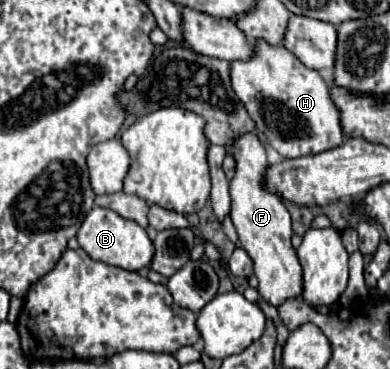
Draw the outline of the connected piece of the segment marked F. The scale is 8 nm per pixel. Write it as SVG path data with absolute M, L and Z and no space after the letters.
M245 134L227 146L229 154L237 160L237 172L231 180L231 220L239 234L239 244L247 250L255 264L255 276L259 280L261 298L279 308L287 300L301 298L303 294L303 268L297 252L291 246L291 216L277 194L263 190L263 172L267 168L265 146L255 134Z

